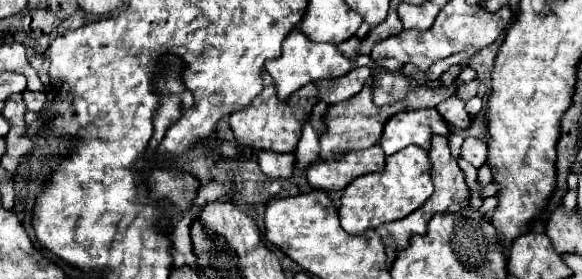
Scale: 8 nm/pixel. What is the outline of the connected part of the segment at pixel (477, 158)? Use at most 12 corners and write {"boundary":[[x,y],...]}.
{"boundary":[[470,136],[462,144],[462,158],[474,168],[486,164],[486,140]]}

